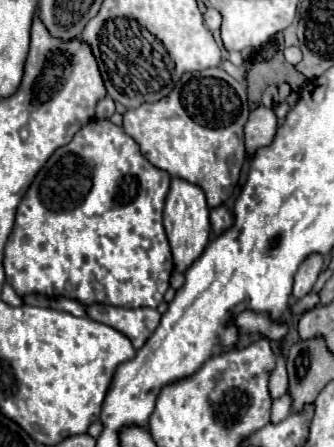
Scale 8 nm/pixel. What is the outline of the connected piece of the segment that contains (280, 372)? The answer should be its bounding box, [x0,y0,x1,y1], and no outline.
[270,354,288,400]

